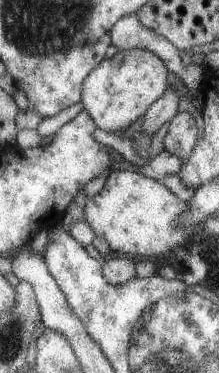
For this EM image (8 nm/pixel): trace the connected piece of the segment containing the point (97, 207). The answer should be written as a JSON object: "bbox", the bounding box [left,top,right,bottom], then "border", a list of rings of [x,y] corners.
{"bbox":[84,170,196,263],"border":[[[110,170],[104,188],[89,198],[84,213],[95,236],[103,238],[112,252],[135,260],[165,263],[172,249],[184,247],[196,226],[186,227],[178,223],[186,209],[190,211],[190,201],[174,195],[162,182],[134,171]]]}

